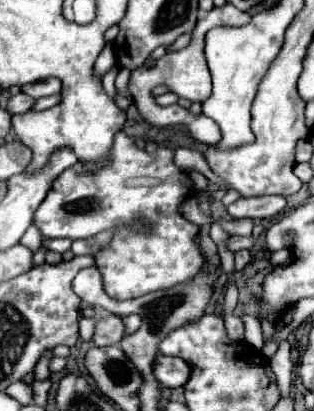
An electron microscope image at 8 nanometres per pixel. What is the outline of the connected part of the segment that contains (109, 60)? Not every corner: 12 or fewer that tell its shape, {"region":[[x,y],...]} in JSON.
{"region":[[107,43],[95,63],[95,73],[103,77],[115,63],[113,43]]}

